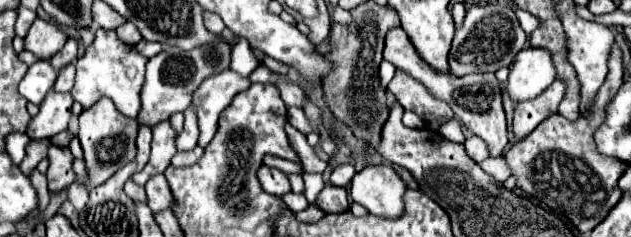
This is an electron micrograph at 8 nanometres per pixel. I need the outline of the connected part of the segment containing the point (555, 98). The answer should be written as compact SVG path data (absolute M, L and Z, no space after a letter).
M554 80L550 84L550 88L546 88L546 92L542 92L542 96L536 96L534 100L516 104L516 110L514 110L516 140L530 134L542 120L546 120L550 114L556 112L558 104L562 102L562 92L564 92L562 82Z

